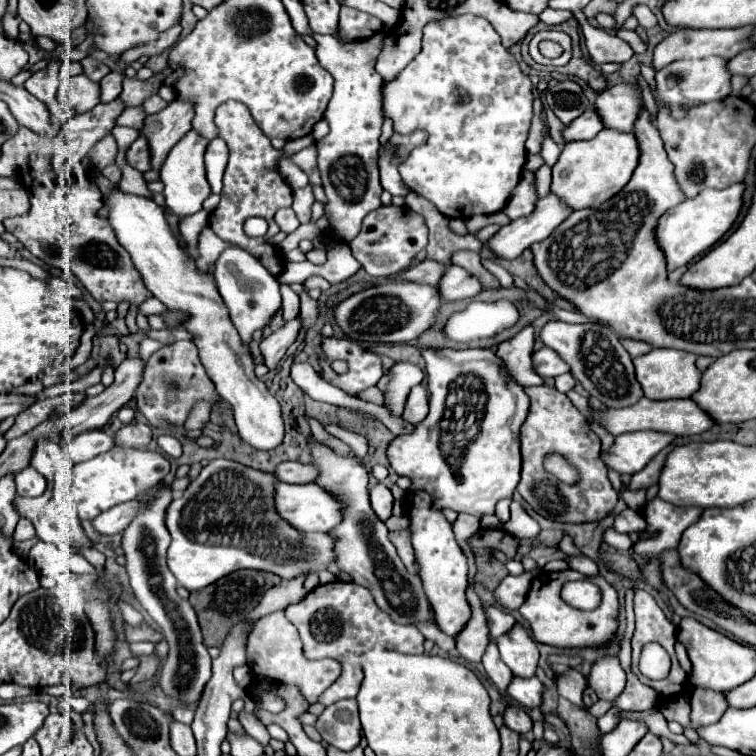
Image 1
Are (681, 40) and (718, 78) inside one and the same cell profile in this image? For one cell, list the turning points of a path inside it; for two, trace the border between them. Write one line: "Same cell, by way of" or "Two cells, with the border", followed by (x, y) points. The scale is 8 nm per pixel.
Two cells, with the border (657, 72), (663, 69), (663, 67), (668, 67), (671, 63), (680, 60), (697, 60), (710, 56), (717, 56), (727, 60)

